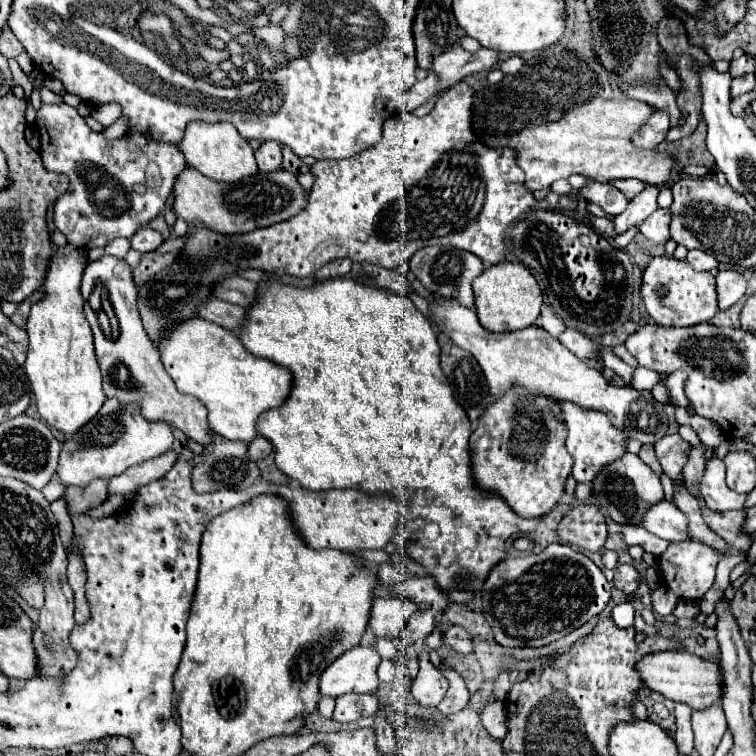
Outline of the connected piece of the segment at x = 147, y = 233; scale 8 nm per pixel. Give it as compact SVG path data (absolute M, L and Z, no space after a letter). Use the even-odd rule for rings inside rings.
M140 227L132 237L130 237L130 245L134 251L138 253L146 253L146 251L154 251L158 249L158 245L162 243L162 235L150 227Z

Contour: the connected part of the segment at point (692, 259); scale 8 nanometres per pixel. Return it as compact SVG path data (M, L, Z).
M688 251L688 257L686 257L686 261L692 265L692 269L694 271L710 271L710 269L714 269L714 267L718 267L718 261L714 259L714 255L710 255L710 253L706 253L706 251Z

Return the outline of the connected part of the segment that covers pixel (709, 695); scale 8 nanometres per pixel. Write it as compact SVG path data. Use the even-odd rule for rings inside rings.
M686 651L648 653L636 663L636 671L648 689L664 695L670 701L682 701L692 709L706 709L720 697L718 661L706 661Z

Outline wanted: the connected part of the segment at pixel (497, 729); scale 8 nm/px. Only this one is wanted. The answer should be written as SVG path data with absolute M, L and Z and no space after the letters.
M496 699L486 705L486 709L480 713L482 727L490 733L490 737L502 741L506 737L506 705L504 701Z

